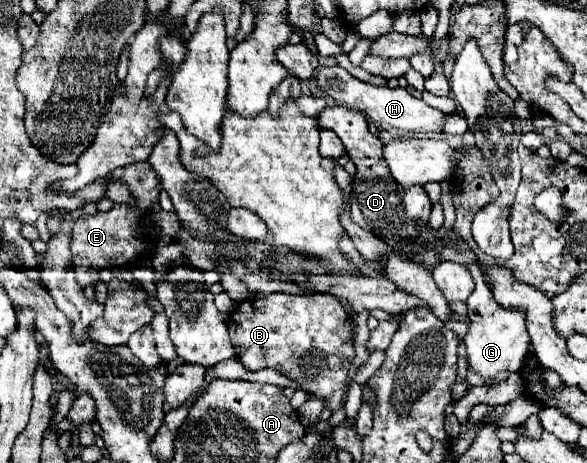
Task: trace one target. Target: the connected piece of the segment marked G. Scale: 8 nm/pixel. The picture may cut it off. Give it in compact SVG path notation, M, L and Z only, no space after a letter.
M470 265L468 269L476 281L476 289L466 301L470 329L462 341L468 349L470 367L476 373L480 373L486 381L494 379L494 383L498 383L498 381L504 381L512 373L522 369L526 349L530 347L530 335L526 331L526 313L524 313L524 309L506 309L506 307L498 305L490 293L488 285L484 283L478 267Z

